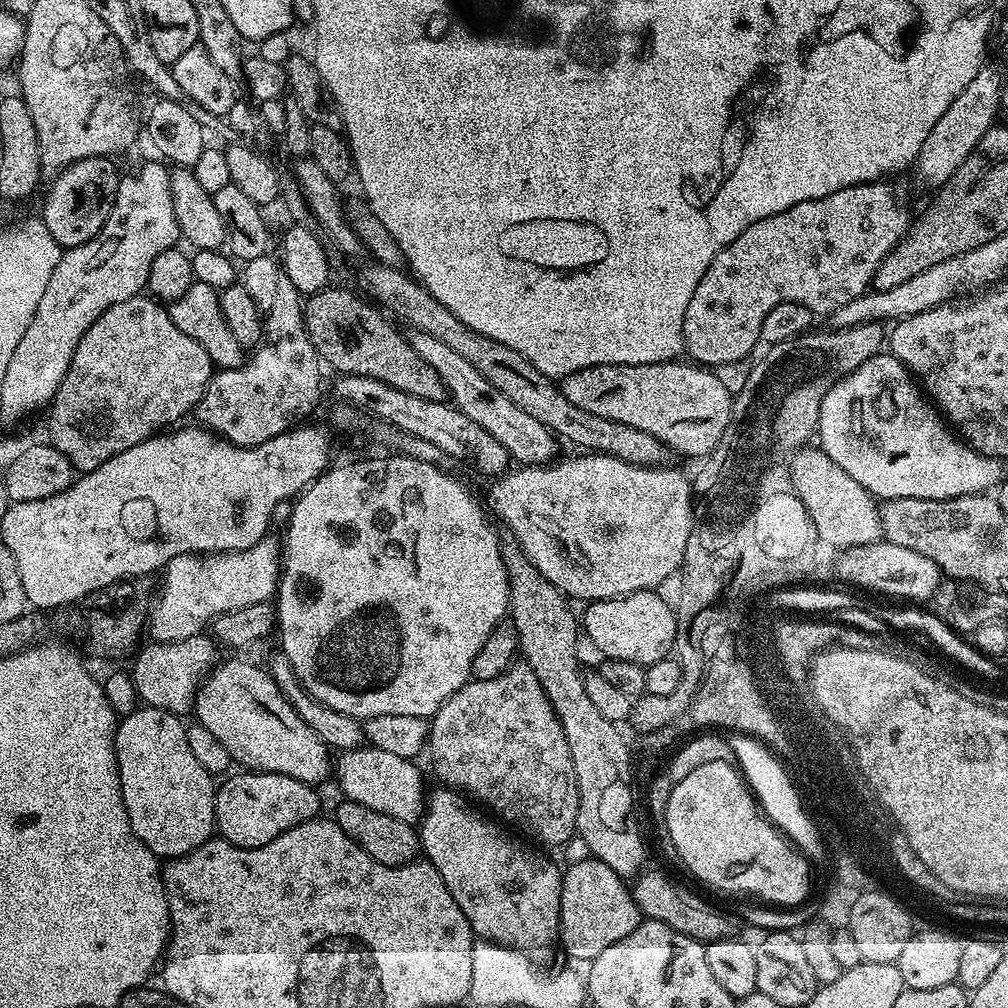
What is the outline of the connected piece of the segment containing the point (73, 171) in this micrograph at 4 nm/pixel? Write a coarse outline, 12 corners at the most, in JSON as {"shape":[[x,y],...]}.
{"shape":[[82,159],[53,179],[40,218],[56,244],[96,237],[120,172]]}

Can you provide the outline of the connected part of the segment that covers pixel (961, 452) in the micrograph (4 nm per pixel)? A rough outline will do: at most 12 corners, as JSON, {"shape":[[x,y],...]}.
{"shape":[[897,356],[825,394],[818,444],[880,502],[995,489]]}

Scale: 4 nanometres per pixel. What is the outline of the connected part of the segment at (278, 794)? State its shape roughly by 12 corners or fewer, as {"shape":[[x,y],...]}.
{"shape":[[240,770],[216,789],[216,828],[239,848],[317,819],[313,785]]}

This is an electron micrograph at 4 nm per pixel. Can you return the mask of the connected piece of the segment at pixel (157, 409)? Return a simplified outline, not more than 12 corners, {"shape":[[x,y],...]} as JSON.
{"shape":[[148,294],[78,342],[50,443],[81,473],[195,409],[210,354]]}

